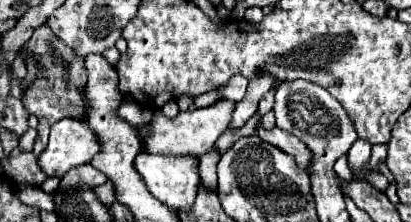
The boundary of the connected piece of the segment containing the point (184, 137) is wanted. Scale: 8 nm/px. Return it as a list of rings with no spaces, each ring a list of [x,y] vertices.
[[[221,98],[207,108],[197,108],[193,112],[191,110],[179,112],[175,118],[155,114],[151,120],[153,132],[145,140],[147,152],[151,152],[151,154],[193,154],[193,156],[205,154],[207,150],[213,148],[217,138],[227,130],[229,118],[233,116],[233,104],[235,104],[233,100]]]

